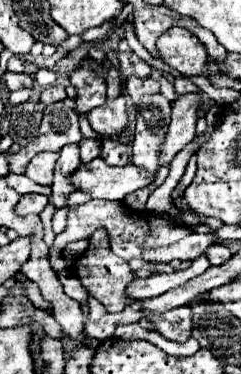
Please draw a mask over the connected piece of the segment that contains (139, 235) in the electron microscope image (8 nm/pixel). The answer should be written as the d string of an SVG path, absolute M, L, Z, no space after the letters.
M92 199L84 205L76 205L76 207L70 207L68 211L68 225L66 225L66 231L56 235L56 241L54 241L54 249L50 251L50 263L54 267L56 273L62 273L64 271L64 257L60 255L64 245L70 243L70 241L80 241L80 239L86 239L90 241L92 233L96 229L104 229L108 233L108 243L110 243L110 249L114 255L122 257L124 261L130 261L130 259L140 259L140 253L150 249L150 247L166 247L166 245L172 245L176 243L178 239L194 233L194 229L190 229L188 225L184 223L174 223L170 219L164 219L164 217L158 217L156 215L156 225L152 225L154 217L148 213L148 217L144 215L134 215L130 213L126 207L122 207L122 203L110 203L110 201L102 201L102 199Z

